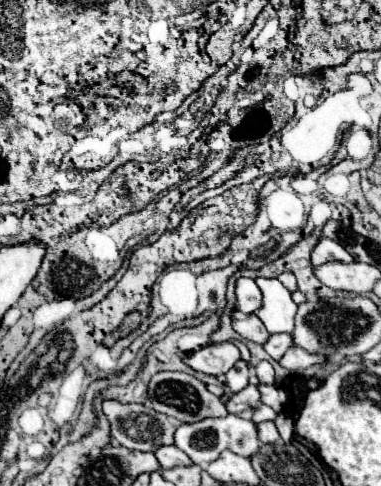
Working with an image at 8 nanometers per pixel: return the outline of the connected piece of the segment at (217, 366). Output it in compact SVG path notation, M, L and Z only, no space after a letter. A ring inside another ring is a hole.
M224 341L224 343L210 343L204 345L196 351L190 351L184 355L184 363L188 367L192 367L194 371L206 373L206 375L222 375L226 373L230 367L234 367L234 363L240 359L240 351Z

